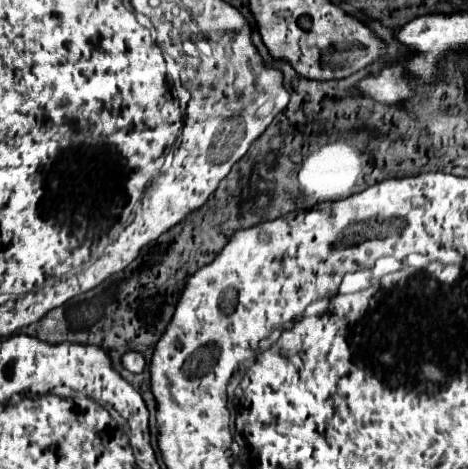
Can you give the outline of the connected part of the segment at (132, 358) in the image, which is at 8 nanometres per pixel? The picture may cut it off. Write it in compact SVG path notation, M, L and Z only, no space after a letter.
M127 352L125 356L123 356L123 366L129 370L129 372L133 372L133 374L141 374L143 370L145 370L145 356L141 354L141 352Z

